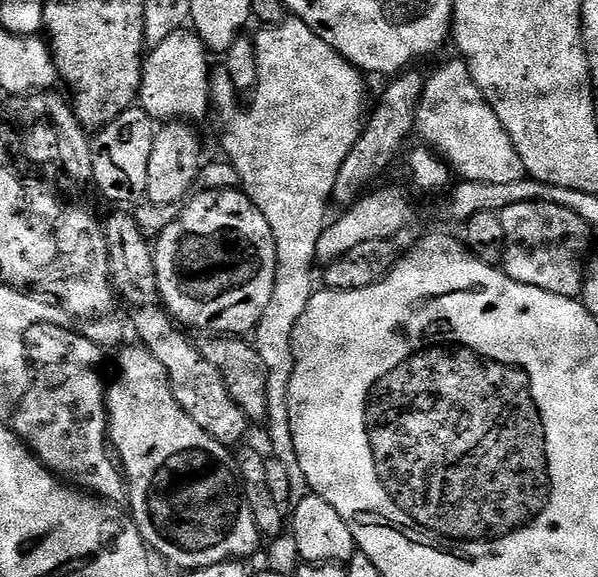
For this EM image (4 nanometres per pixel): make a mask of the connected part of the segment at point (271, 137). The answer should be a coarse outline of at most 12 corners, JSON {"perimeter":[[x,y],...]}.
{"perimeter":[[302,19],[255,35],[227,155],[277,242],[255,332],[272,454],[292,464],[295,336],[362,72]]}

